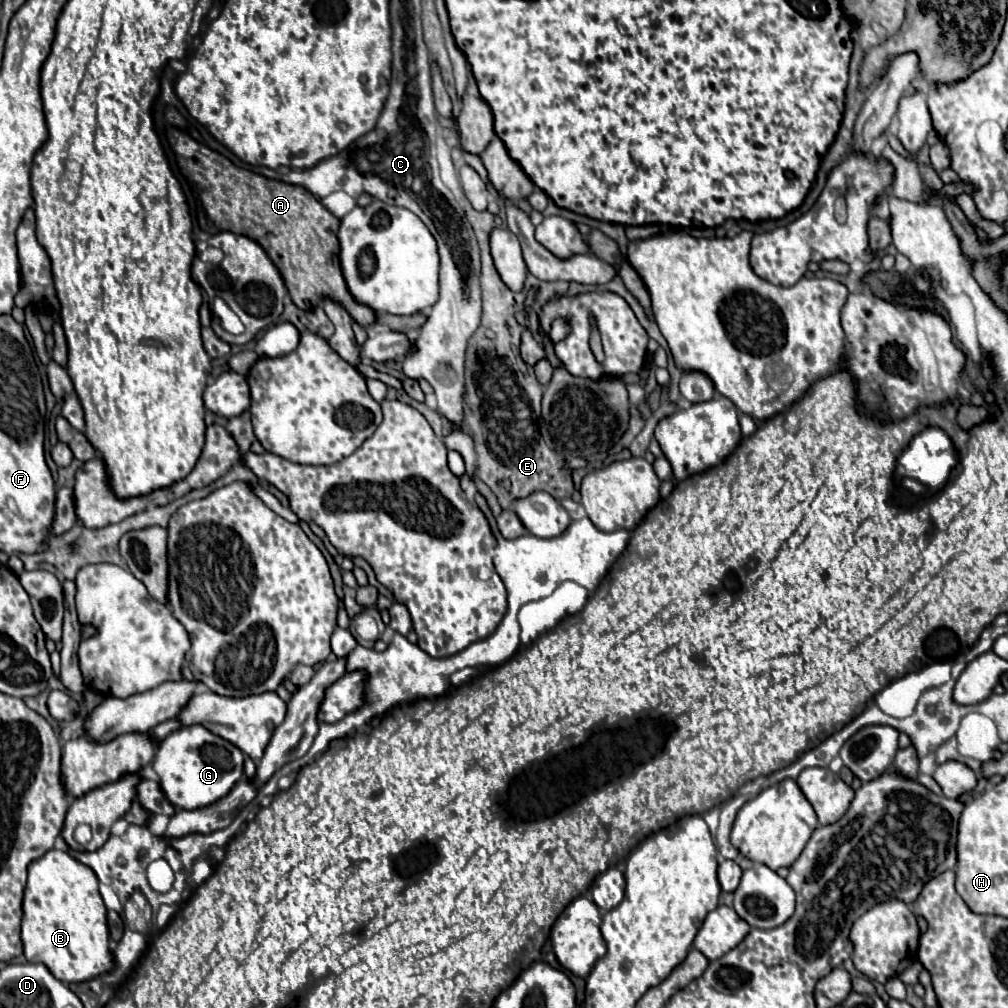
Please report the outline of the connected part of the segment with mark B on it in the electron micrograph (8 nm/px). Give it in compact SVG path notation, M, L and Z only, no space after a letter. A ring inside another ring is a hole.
M51 848L45 856L29 864L29 878L23 898L21 938L25 958L41 962L57 980L85 982L109 972L115 962L109 950L107 908L99 894L99 880L91 868L85 868L69 852Z

